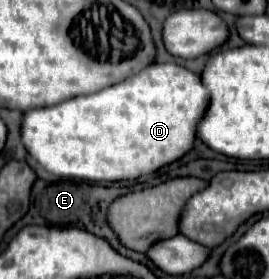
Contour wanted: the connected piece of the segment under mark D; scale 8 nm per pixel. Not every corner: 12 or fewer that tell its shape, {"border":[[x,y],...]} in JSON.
{"border":[[178,64],[26,110],[54,176],[130,180],[182,158],[208,90]]}

